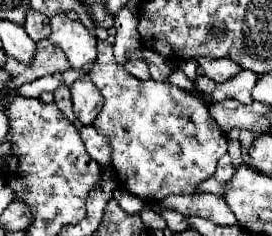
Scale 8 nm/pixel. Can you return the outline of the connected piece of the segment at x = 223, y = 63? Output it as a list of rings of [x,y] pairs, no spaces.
[[[197,58],[199,66],[205,70],[205,76],[215,80],[215,82],[225,82],[227,78],[235,76],[241,68],[229,60],[229,58],[217,58],[217,60],[211,60],[211,58]]]

